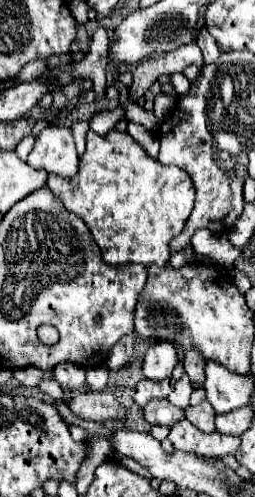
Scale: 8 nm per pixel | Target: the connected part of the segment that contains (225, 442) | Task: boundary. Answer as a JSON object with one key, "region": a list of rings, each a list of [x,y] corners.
{"region":[[[183,419],[171,427],[167,437],[175,449],[183,453],[193,453],[199,457],[223,457],[235,455],[239,449],[239,437],[221,435],[221,433],[203,433],[191,421]]]}

